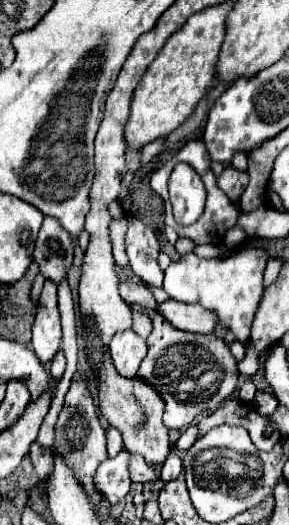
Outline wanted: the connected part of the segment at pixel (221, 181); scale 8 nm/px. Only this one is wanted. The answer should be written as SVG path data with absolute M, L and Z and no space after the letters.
M228 165L222 175L218 177L218 187L236 203L240 199L240 195L244 193L246 185L248 185L250 177L248 177L248 171L240 171L232 165Z

